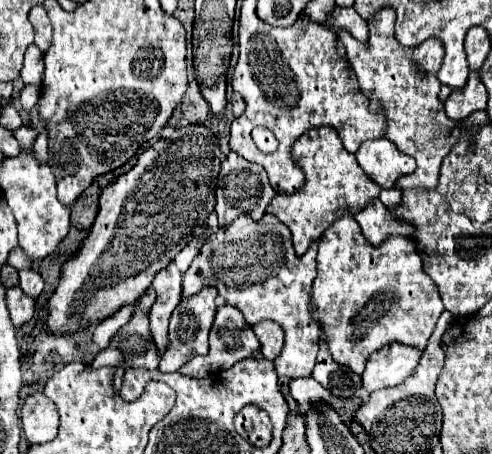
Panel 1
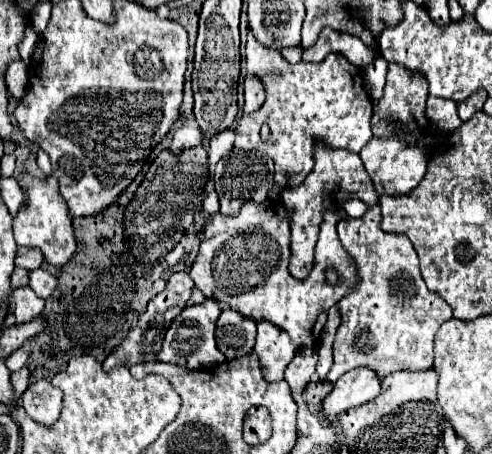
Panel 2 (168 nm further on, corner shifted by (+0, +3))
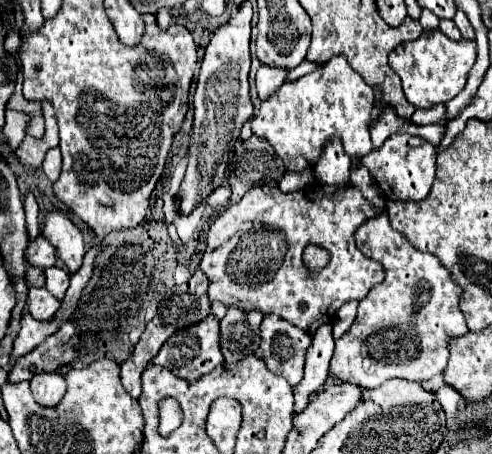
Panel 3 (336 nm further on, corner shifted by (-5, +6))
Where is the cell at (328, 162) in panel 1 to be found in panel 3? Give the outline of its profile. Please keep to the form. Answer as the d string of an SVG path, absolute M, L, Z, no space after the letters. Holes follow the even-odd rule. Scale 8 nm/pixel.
M308 246L304 252L304 260L306 260L306 268L310 274L318 274L318 270L322 270L328 264L328 252L316 246Z

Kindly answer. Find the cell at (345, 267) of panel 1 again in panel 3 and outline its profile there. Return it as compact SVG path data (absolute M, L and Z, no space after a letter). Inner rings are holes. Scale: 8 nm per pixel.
M380 214L370 222L364 222L356 232L356 244L368 258L380 262L386 270L386 280L370 290L370 294L360 300L358 316L350 330L336 340L336 350L330 360L330 372L344 382L356 384L364 390L378 388L386 380L404 378L412 382L424 382L432 376L438 376L446 370L448 364L448 342L450 338L464 336L468 332L464 314L458 308L460 302L460 286L452 280L450 270L446 270L434 254L420 252L414 248L400 232L390 228L388 216Z

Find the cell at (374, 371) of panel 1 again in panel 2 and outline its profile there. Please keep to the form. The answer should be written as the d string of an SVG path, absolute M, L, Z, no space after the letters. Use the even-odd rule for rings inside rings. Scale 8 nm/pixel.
M353 369L345 373L323 399L325 415L339 415L351 407L359 407L381 393L381 377L373 369Z

